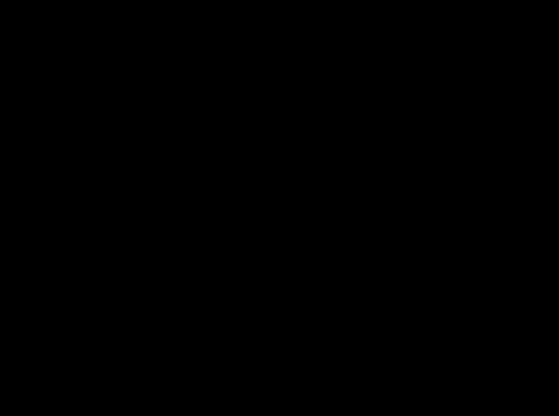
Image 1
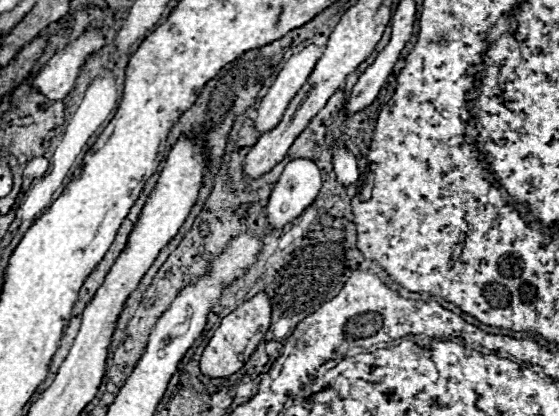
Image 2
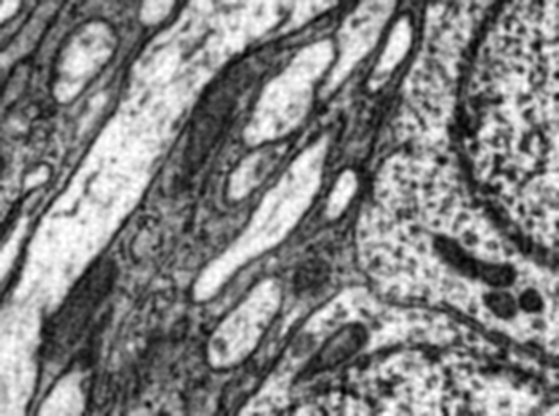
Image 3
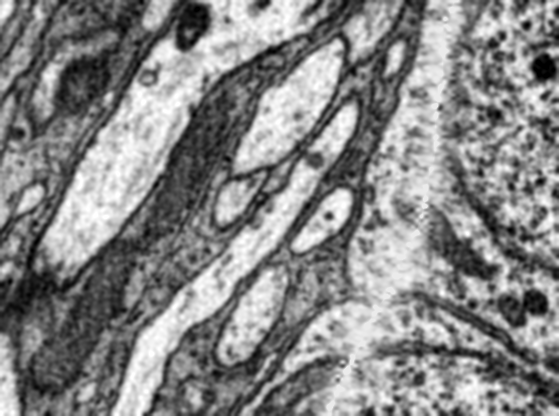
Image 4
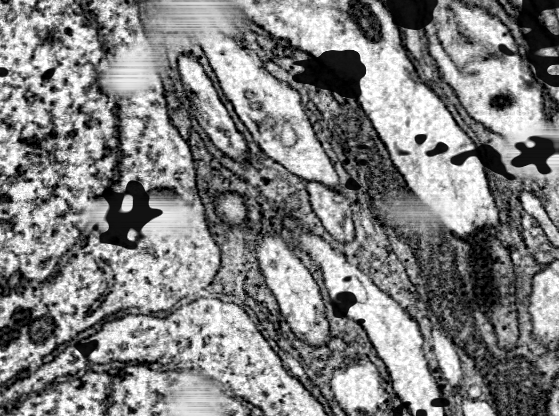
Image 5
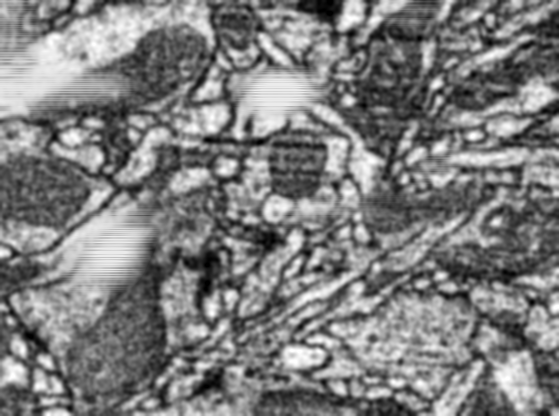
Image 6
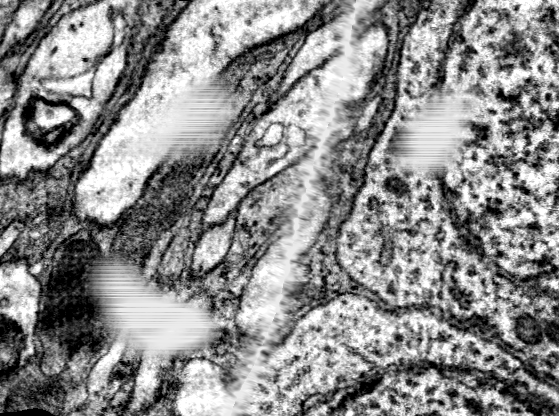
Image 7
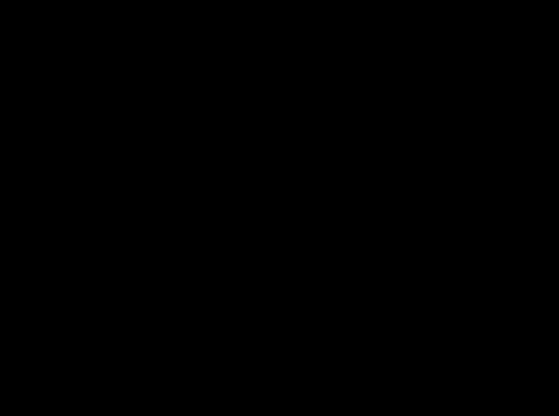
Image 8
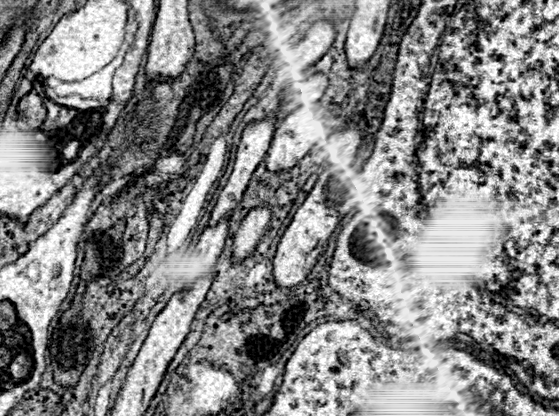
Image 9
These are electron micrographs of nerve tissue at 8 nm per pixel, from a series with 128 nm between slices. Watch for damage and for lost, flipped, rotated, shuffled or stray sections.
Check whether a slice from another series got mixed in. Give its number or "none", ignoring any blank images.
6

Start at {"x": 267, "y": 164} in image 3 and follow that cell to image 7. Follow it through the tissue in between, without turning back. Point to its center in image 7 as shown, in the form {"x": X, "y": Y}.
{"x": 213, "y": 246}

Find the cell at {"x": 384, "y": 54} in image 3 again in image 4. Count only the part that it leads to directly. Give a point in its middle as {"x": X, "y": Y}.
{"x": 396, "y": 57}

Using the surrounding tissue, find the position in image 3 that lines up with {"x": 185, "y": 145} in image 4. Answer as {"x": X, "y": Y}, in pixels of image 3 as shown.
{"x": 187, "y": 138}

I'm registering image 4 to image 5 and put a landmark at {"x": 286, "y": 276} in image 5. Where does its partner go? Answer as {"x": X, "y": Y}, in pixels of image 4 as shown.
{"x": 270, "y": 283}

